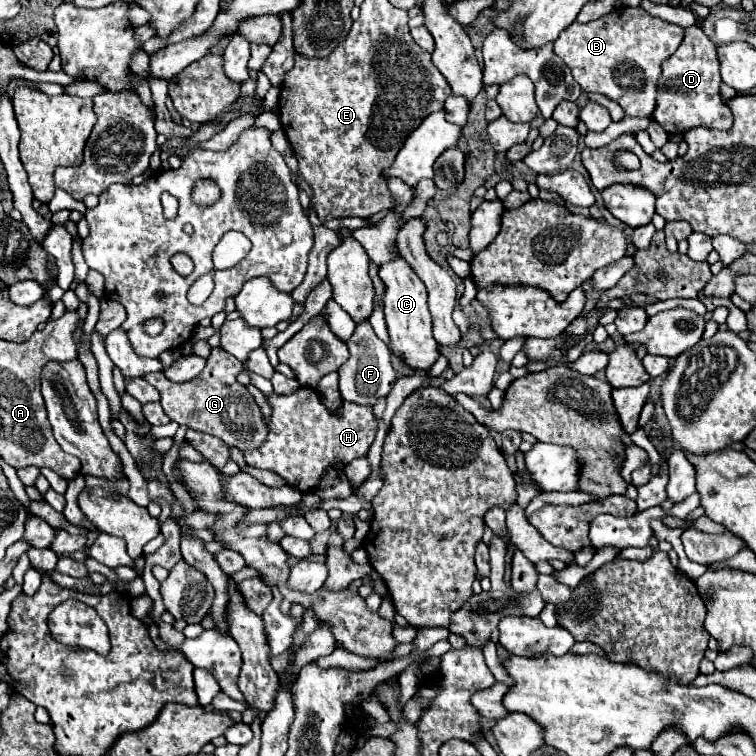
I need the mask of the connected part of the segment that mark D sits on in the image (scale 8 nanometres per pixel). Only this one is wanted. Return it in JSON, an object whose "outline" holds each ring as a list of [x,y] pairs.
{"outline":[[[699,26],[685,30],[685,38],[677,52],[663,62],[661,90],[657,98],[657,108],[653,120],[657,120],[665,132],[683,134],[695,126],[705,126],[713,130],[731,130],[733,114],[729,106],[721,100],[719,92],[719,60],[715,44],[703,34]]]}

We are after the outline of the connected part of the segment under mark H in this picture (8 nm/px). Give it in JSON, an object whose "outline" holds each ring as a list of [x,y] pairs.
{"outline":[[[303,386],[289,396],[273,392],[265,396],[265,400],[271,406],[271,416],[263,418],[269,434],[259,448],[243,450],[241,454],[249,466],[271,470],[301,492],[317,490],[321,478],[327,476],[331,468],[363,458],[375,440],[377,418],[371,406],[343,402],[339,412],[329,412],[317,390]]]}

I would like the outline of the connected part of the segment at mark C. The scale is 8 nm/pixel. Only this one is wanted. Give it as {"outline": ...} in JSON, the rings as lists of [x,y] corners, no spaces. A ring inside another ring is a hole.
{"outline":[[[397,254],[391,262],[379,266],[379,276],[385,282],[385,320],[387,320],[387,330],[391,338],[391,350],[405,358],[405,362],[411,368],[417,370],[429,370],[435,360],[439,358],[439,348],[437,342],[431,334],[431,314],[427,308],[427,288],[411,270],[407,260],[403,260],[401,254]]]}

